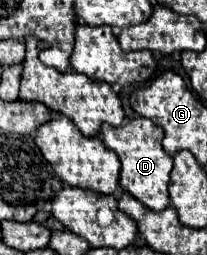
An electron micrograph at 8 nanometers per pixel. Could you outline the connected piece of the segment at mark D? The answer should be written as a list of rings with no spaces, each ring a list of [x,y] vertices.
[[[132,118],[122,126],[102,124],[100,136],[104,146],[116,152],[122,162],[120,186],[136,200],[140,200],[146,208],[156,212],[164,210],[170,204],[168,182],[170,182],[170,170],[172,170],[172,156],[166,154],[162,148],[162,138],[164,138],[162,130],[146,118]]]

